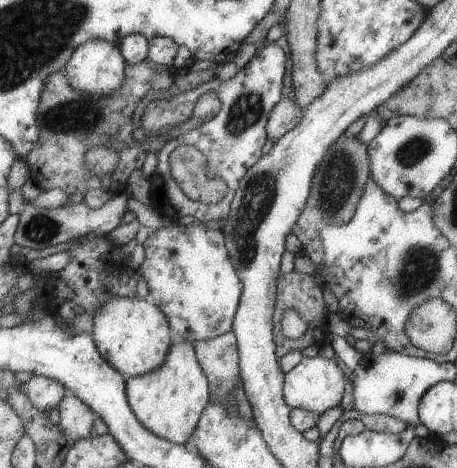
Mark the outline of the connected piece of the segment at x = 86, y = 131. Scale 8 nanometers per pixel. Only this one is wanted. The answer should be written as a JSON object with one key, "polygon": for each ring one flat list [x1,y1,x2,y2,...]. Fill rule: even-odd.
{"polygon":[[146,62,128,64,126,63,126,80,112,95,91,95,75,91,66,80,63,71,56,71,48,75,43,82,41,93,39,94,39,105,37,106,37,127,39,135,36,144,25,156,27,167,30,172,30,180,42,191,53,188,64,189,67,194,75,192,85,192,88,189,102,189,110,194,117,195,125,190,127,179,133,170,140,169,145,159,146,152,138,141,132,136,132,112,136,108,138,101,148,90,164,90,173,83,174,69,166,69,161,72,152,70],[94,145,100,145,117,152,118,160,116,166,109,173,103,176,96,176,87,171,83,154]]}

